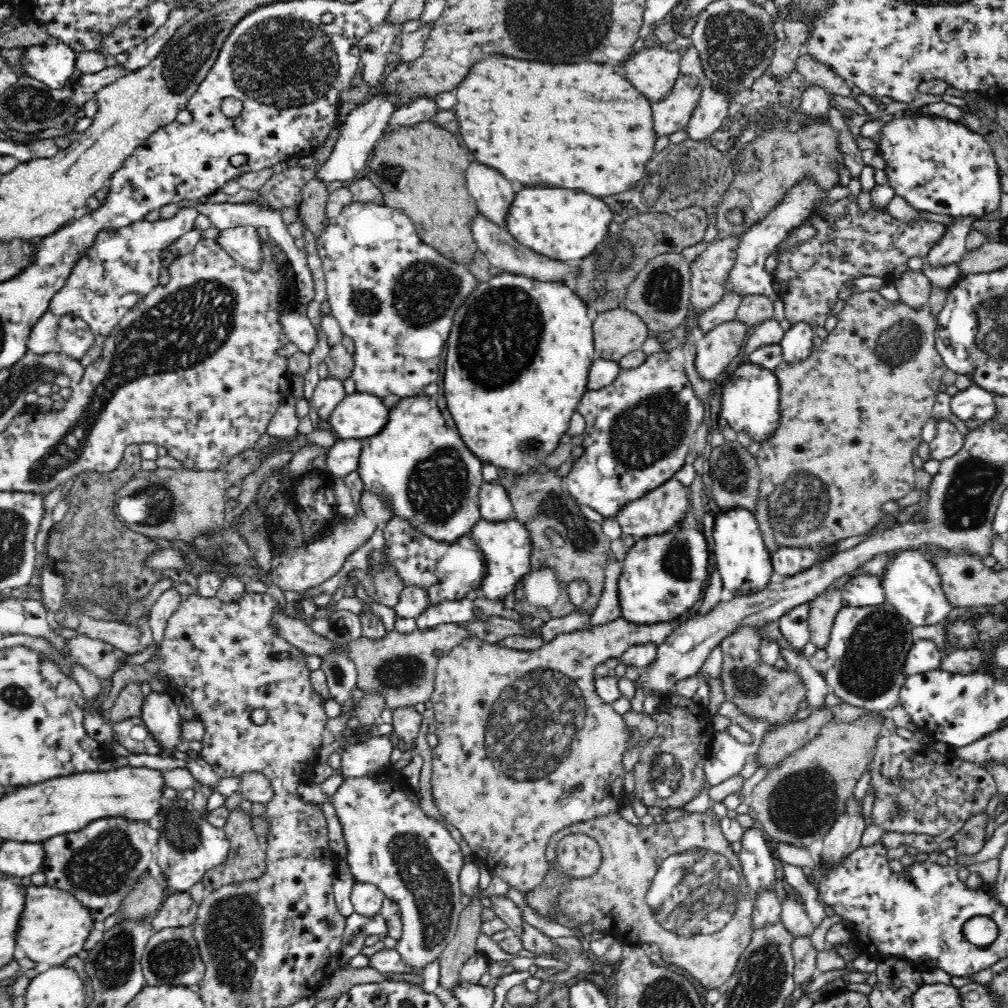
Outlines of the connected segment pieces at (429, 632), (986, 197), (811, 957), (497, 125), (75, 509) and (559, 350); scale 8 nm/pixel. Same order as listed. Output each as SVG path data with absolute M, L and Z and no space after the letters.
M457 623L439 624L424 630L417 626L412 632L407 633L402 633L396 629L390 630L382 638L370 638L362 635L354 640L349 640L339 650L356 665L357 688L366 694L380 693L386 701L386 709L394 712L430 701L435 690L436 662L447 655L462 639L470 636L471 634L468 634Z
M896 113L882 123L880 140L882 142L877 150L886 161L883 169L888 177L887 184L892 185L896 195L906 198L914 209L962 219L983 219L1001 209L1002 184L999 166L988 141L976 131L947 118Z
M796 935L792 944L795 959L794 980L802 988L816 973L816 948L810 935Z
M486 53L478 62L475 62L467 72L466 78L455 88L454 94L458 96L458 104L453 111L458 120L458 132L462 136L462 142L470 150L472 156L478 158L480 164L490 166L504 174L510 182L520 182L526 188L570 188L570 190L584 190L592 196L608 197L623 190L633 187L636 181L643 177L645 162L655 159L654 145L657 136L652 130L652 105L646 97L620 72L612 72L610 68L618 70L612 65L600 66L600 63L584 62L584 64L544 64L544 62L528 62L518 60L506 54Z
M127 446L124 459L114 470L105 473L89 470L78 474L76 480L74 480L74 485L68 490L67 494L70 508L66 516L60 522L54 524L49 532L47 554L52 559L49 566L61 577L64 591L63 598L68 600L66 606L70 608L70 612L74 612L77 616L84 613L84 610L82 610L84 602L92 602L96 606L102 606L110 614L114 614L117 623L128 622L128 612L130 612L132 604L140 602L142 598L148 598L148 594L152 594L152 588L156 586L156 582L160 582L164 578L162 569L152 566L152 558L150 558L156 552L164 549L162 540L137 533L127 527L115 515L116 493L133 478L136 472L142 470L142 460L140 447Z
M503 272L492 277L490 281L477 286L455 312L451 332L445 345L444 398L446 398L447 409L454 418L456 428L458 428L466 448L484 465L495 466L506 474L512 474L516 477L516 481L528 474L536 473L536 470L544 465L544 460L560 446L562 436L570 428L570 416L574 416L580 400L588 391L587 378L591 364L596 359L593 337L593 321L588 318L587 306L577 296L572 285L558 282L540 283L530 278Z

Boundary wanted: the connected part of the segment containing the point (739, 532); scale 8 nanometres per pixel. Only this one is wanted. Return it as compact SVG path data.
M743 508L722 510L715 516L713 526L714 550L717 567L727 596L748 596L764 590L774 574L772 557L764 542L756 515Z

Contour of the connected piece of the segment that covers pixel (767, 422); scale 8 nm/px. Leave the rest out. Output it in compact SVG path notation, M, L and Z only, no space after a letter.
M746 363L729 374L722 387L721 416L734 432L749 432L751 440L763 445L780 426L780 381L776 373L761 366Z

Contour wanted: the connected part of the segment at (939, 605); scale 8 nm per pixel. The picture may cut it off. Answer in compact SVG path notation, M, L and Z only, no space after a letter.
M903 550L880 577L886 600L914 626L934 626L952 612L952 603L942 588L938 565L922 550Z

